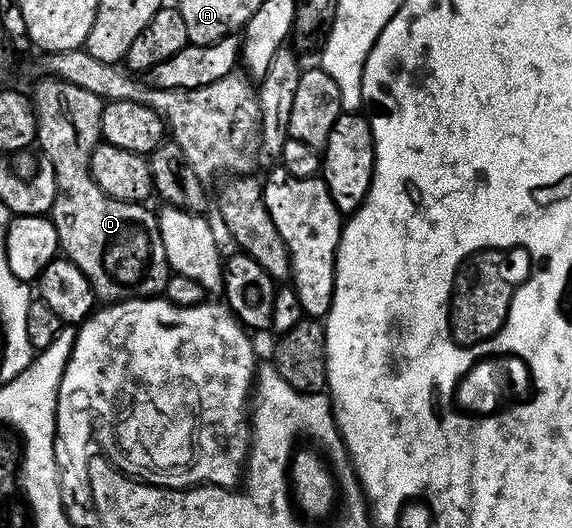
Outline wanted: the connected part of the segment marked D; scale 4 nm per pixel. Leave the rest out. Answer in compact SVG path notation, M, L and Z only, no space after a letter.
M42 77L35 83L38 84L34 87L32 102L34 119L38 122L36 147L42 150L41 154L45 159L52 161L52 169L56 173L56 201L48 217L56 225L61 254L85 273L95 296L103 304L161 296L172 272L166 255L162 259L162 265L156 265L156 251L164 249L164 245L158 245L162 238L157 214L153 210L150 212L142 203L129 203L108 197L108 193L104 193L104 189L100 189L100 185L96 185L96 181L90 176L90 158L102 139L103 99L96 93L88 93L88 89L80 89L80 85L72 85L63 79Z

